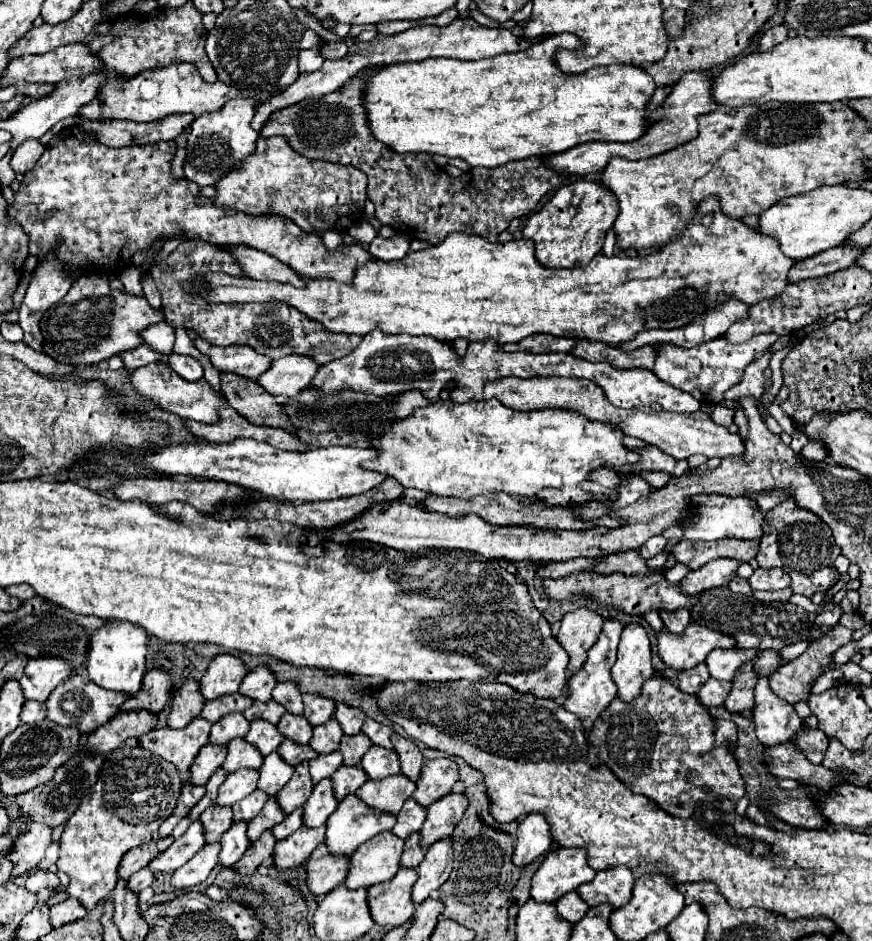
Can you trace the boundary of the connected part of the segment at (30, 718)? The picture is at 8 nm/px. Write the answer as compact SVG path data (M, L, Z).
M26 701L20 713L20 721L22 723L40 723L46 719L46 705L44 703L36 703L36 701Z

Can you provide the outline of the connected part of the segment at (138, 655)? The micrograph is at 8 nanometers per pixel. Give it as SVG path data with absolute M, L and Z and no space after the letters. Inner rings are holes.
M110 621L100 629L96 629L90 639L86 675L102 689L134 697L142 687L142 677L146 671L146 651L148 651L148 633L142 627L122 621Z

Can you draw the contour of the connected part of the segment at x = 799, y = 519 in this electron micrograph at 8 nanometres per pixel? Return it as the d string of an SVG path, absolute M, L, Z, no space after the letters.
M786 499L766 515L768 525L764 525L764 535L760 539L760 549L756 555L760 567L780 567L788 571L792 579L792 593L802 593L806 597L812 597L816 591L826 593L840 577L834 567L834 559L840 555L840 547L834 543L830 527L812 511L796 507L792 499Z

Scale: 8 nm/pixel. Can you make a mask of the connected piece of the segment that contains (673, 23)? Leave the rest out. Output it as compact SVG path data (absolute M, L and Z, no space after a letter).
M670 7L670 9L664 11L662 19L664 19L664 29L668 31L670 37L682 33L682 29L684 29L684 9Z

